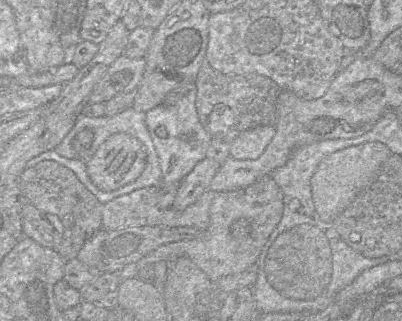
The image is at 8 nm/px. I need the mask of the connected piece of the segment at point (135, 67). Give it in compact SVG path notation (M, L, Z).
M119 56L107 69L87 98L87 103L106 103L112 97L137 89L146 68L146 59Z

